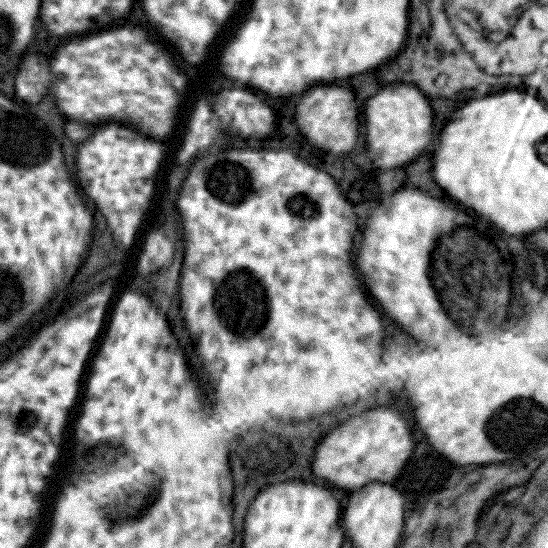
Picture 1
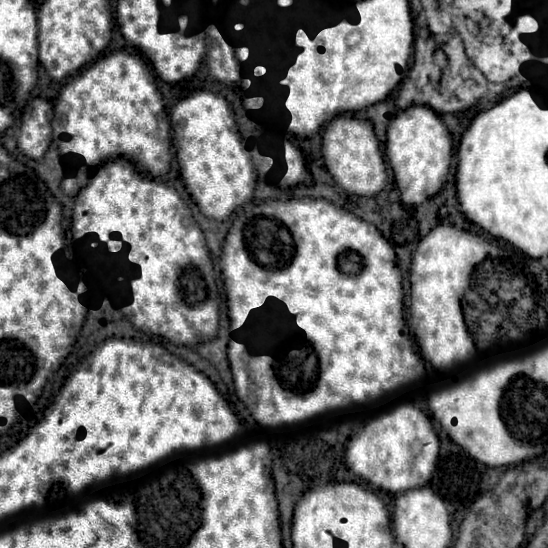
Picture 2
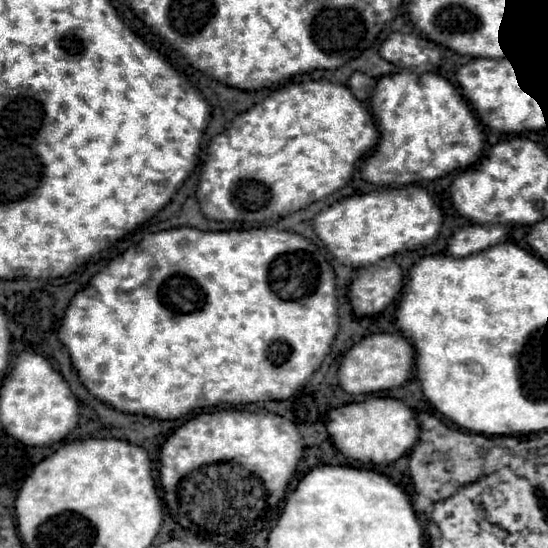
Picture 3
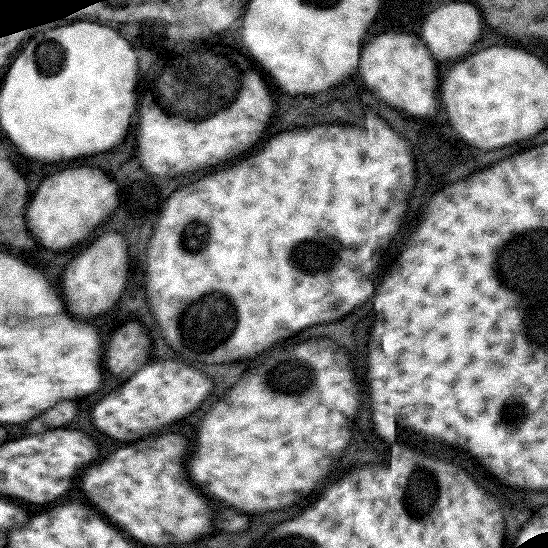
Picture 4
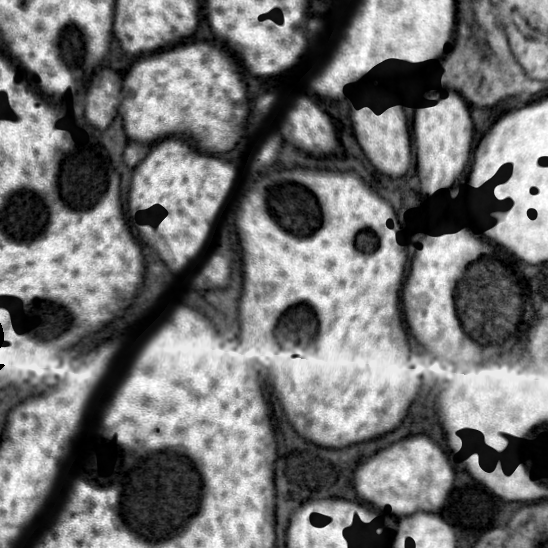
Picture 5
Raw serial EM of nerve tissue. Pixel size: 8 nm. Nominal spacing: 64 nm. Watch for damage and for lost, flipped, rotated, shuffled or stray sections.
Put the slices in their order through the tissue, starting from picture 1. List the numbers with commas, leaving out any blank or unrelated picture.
1, 5, 2, 3, 4

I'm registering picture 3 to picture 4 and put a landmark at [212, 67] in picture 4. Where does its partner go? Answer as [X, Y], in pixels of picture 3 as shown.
[198, 508]

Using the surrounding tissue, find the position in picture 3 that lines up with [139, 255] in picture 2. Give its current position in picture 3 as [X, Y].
[283, 147]

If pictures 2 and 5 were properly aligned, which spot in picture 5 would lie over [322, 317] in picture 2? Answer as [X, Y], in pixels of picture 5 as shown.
[330, 289]

